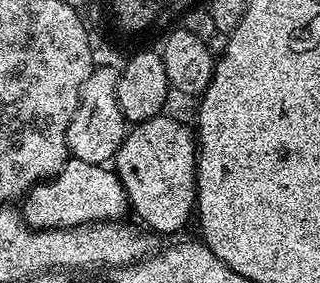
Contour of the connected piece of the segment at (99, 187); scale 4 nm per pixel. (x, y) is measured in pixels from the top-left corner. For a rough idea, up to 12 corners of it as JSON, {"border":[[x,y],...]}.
{"border":[[68,159],[22,198],[32,229],[118,222],[114,168]]}

